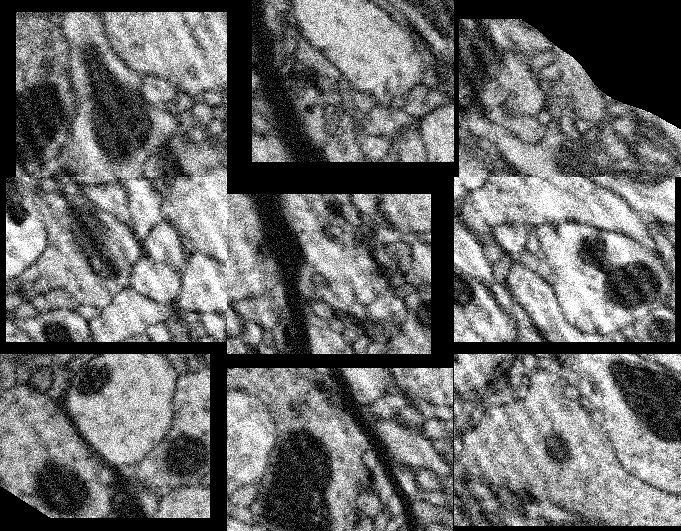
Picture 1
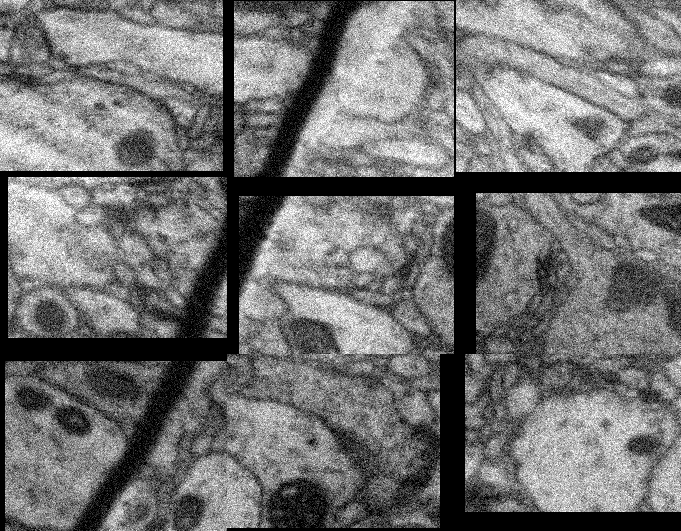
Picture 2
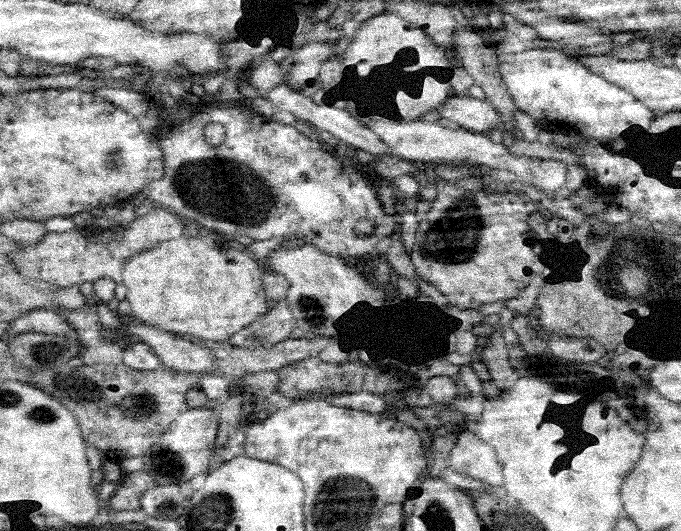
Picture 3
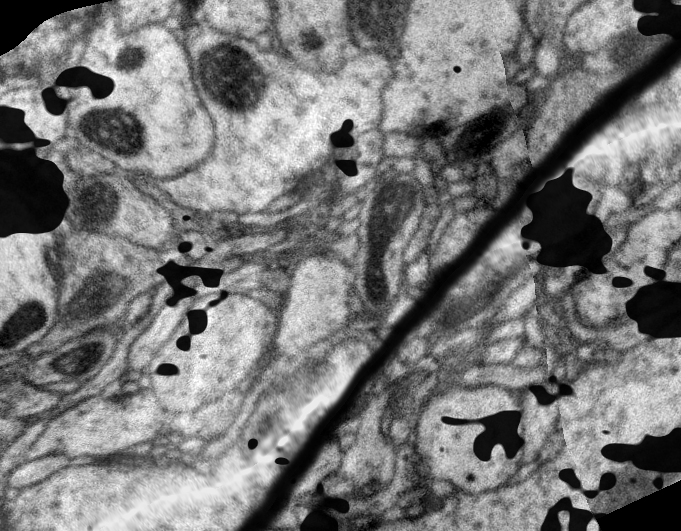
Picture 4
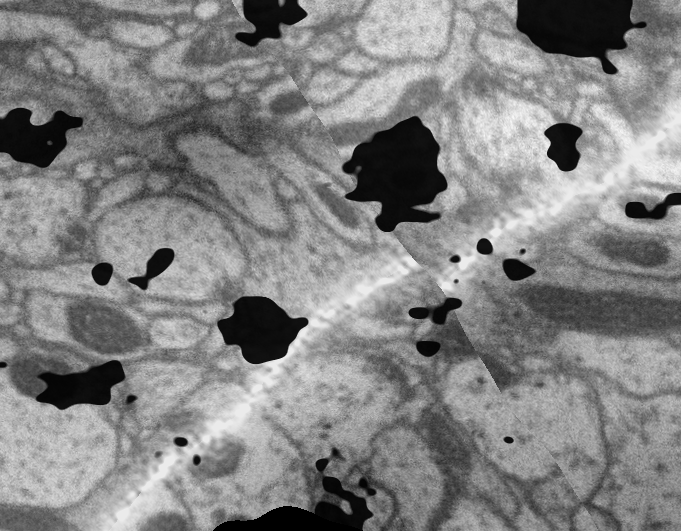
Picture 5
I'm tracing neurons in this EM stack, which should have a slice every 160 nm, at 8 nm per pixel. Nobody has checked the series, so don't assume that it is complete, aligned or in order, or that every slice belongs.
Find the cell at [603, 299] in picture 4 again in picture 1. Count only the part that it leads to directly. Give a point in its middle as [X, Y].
[606, 280]

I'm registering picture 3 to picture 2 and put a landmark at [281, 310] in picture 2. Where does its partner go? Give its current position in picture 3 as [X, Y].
[298, 290]

